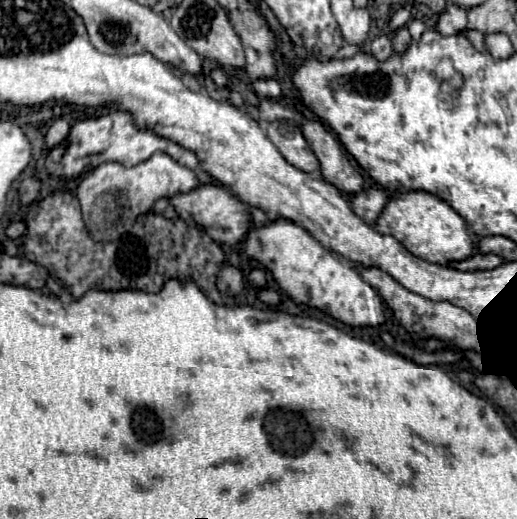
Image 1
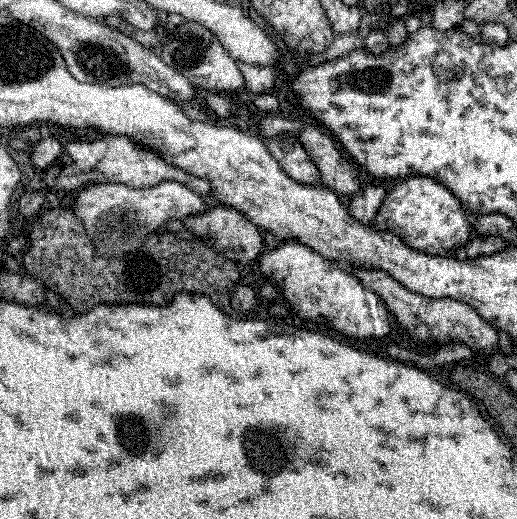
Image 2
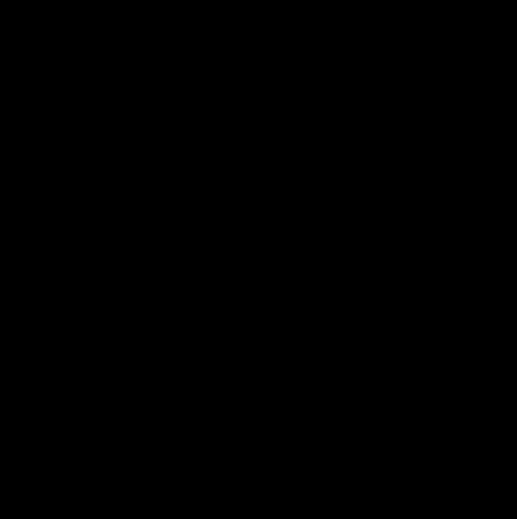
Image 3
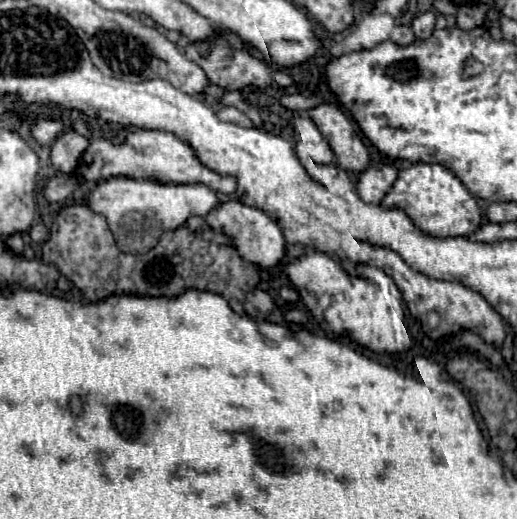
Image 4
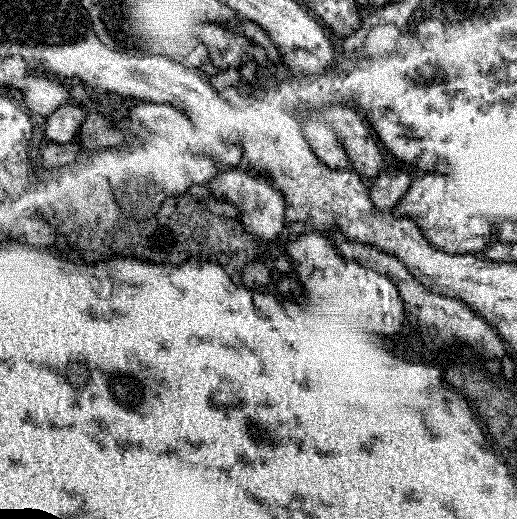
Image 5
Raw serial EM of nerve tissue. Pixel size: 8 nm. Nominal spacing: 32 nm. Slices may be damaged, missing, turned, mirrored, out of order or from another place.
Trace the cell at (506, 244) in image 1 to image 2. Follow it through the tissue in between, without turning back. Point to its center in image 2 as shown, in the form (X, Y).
(486, 225)

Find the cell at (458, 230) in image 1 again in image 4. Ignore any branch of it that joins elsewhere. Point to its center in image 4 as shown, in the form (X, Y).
(435, 200)

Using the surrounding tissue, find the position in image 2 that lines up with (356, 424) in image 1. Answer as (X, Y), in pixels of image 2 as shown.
(331, 438)

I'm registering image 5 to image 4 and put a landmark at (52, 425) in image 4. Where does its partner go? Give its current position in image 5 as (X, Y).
(53, 393)

